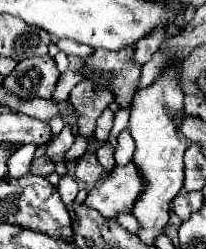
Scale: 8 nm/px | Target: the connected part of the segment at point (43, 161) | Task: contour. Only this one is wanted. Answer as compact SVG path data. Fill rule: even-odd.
M41 156L41 158L33 158L33 164L31 164L31 174L37 174L37 176L47 176L47 174L51 174L55 170L55 166L45 158L45 156Z

